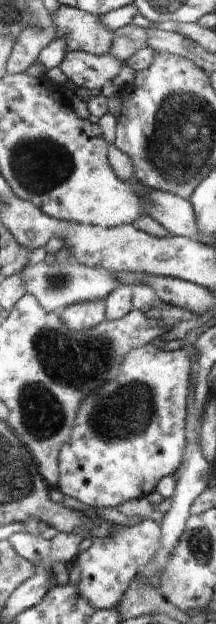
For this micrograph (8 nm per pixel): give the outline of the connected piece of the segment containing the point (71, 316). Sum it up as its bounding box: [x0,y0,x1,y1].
[61,300,106,330]

